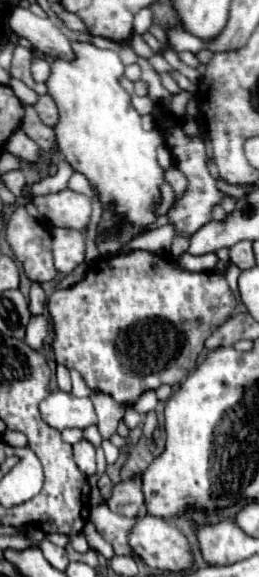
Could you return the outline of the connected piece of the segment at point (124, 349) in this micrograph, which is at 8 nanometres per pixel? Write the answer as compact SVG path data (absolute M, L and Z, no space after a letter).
M140 249L130 251L130 253L118 253L118 255L112 255L112 257L102 257L102 259L94 261L90 265L86 277L80 283L76 283L70 289L54 291L50 295L50 301L48 301L48 311L50 311L50 317L54 321L54 329L56 329L56 339L54 339L56 361L66 365L68 369L76 369L92 391L102 391L102 393L114 397L118 403L124 403L124 405L134 405L144 391L150 391L150 389L156 391L160 385L170 385L170 387L180 385L196 369L196 361L198 361L198 357L200 357L200 353L204 349L204 341L210 337L210 333L216 327L220 327L226 319L230 319L234 307L236 307L236 299L234 299L234 293L230 291L230 287L226 283L224 273L216 273L216 271L204 271L204 273L184 271L174 263L174 259L170 255L158 255L158 253L140 251Z

